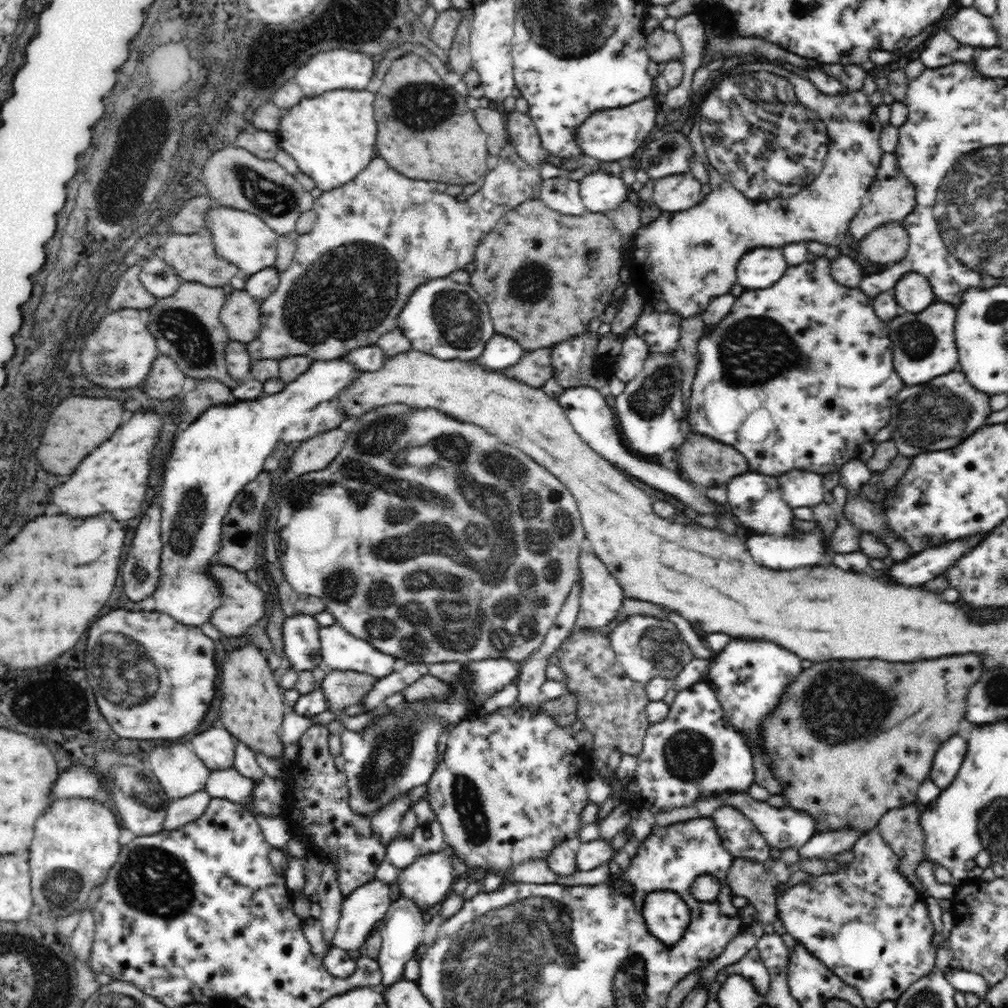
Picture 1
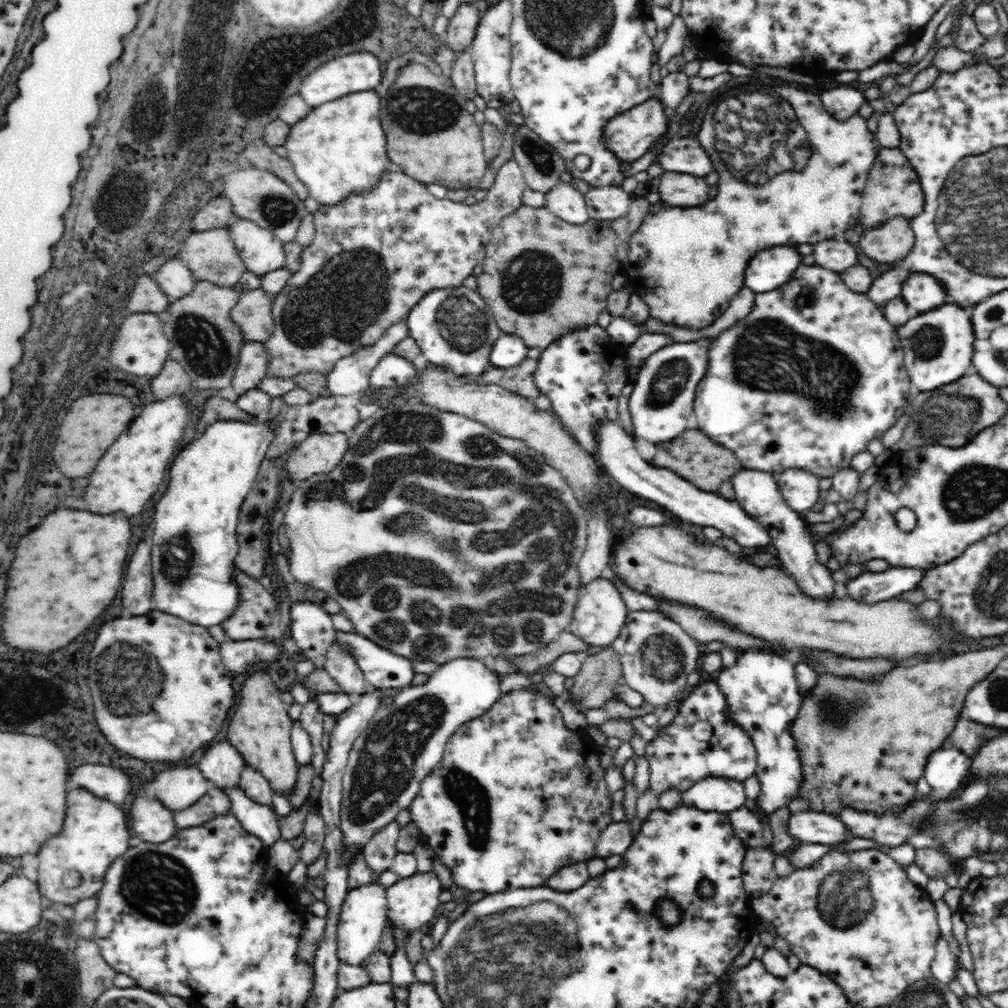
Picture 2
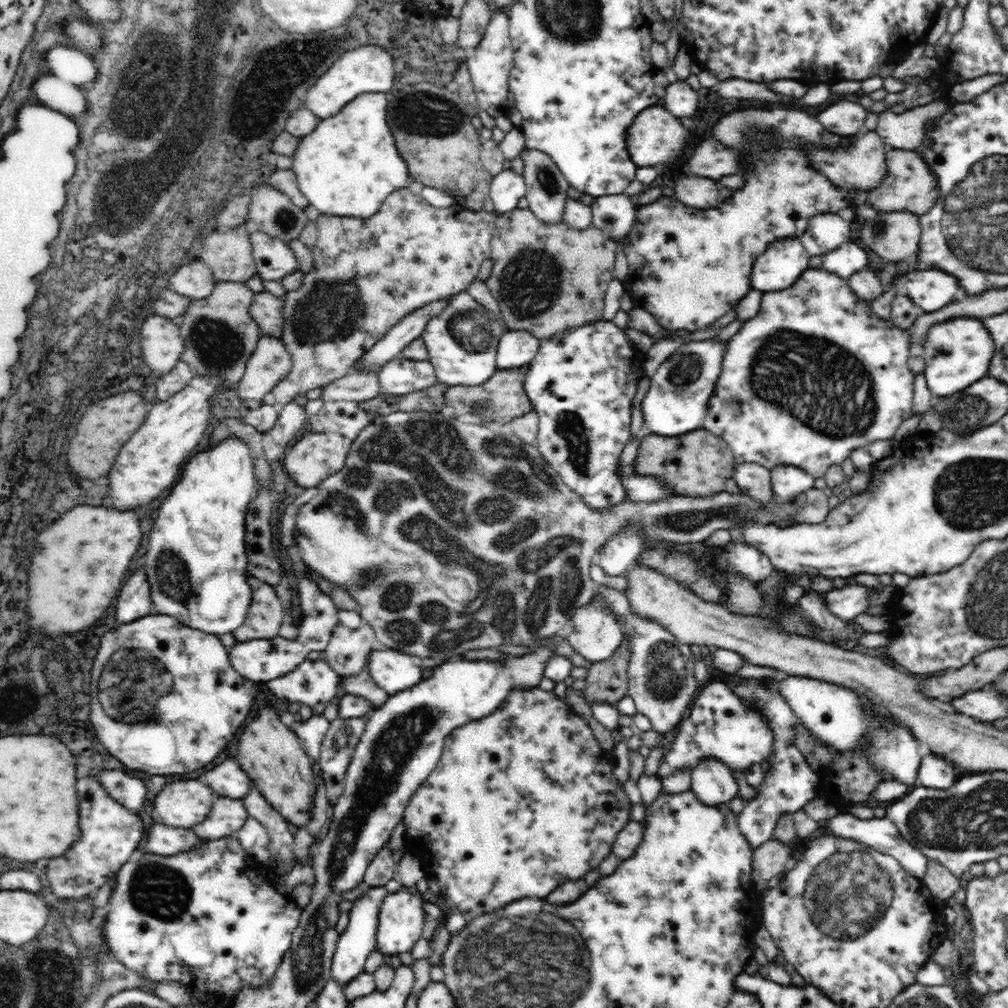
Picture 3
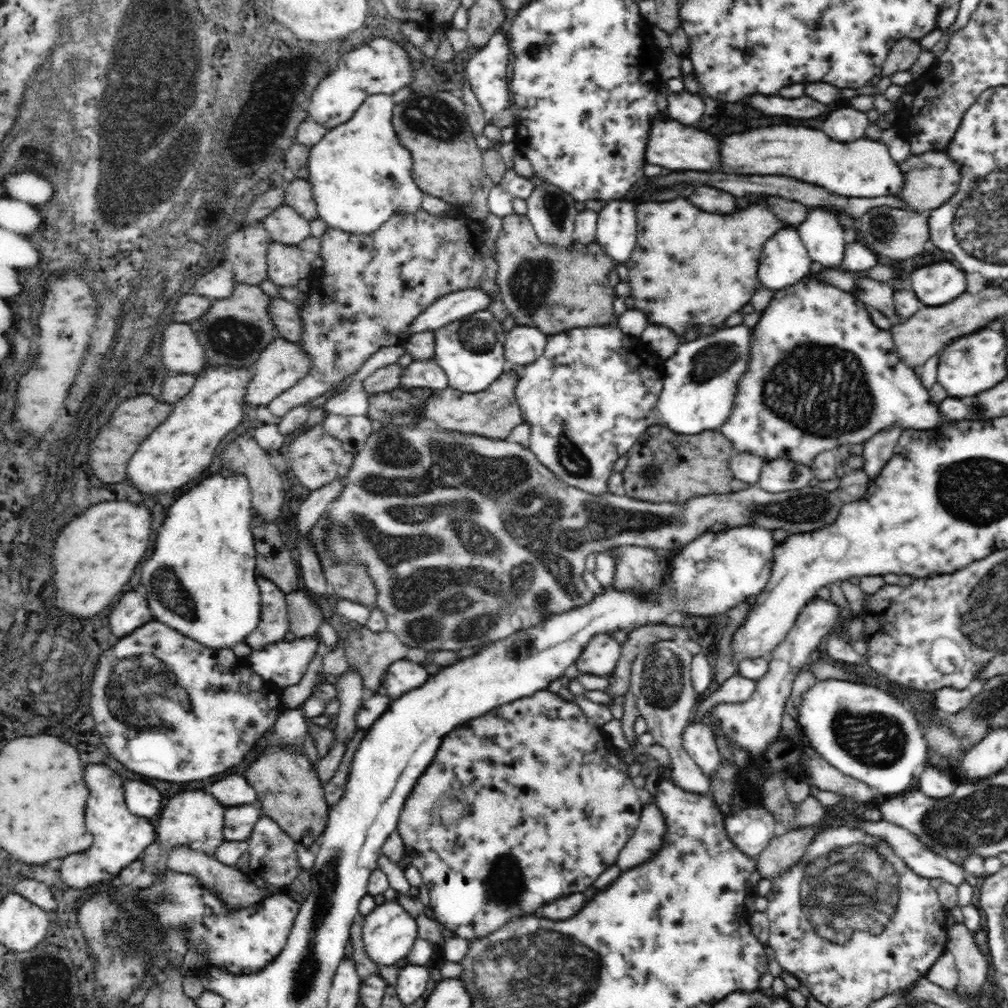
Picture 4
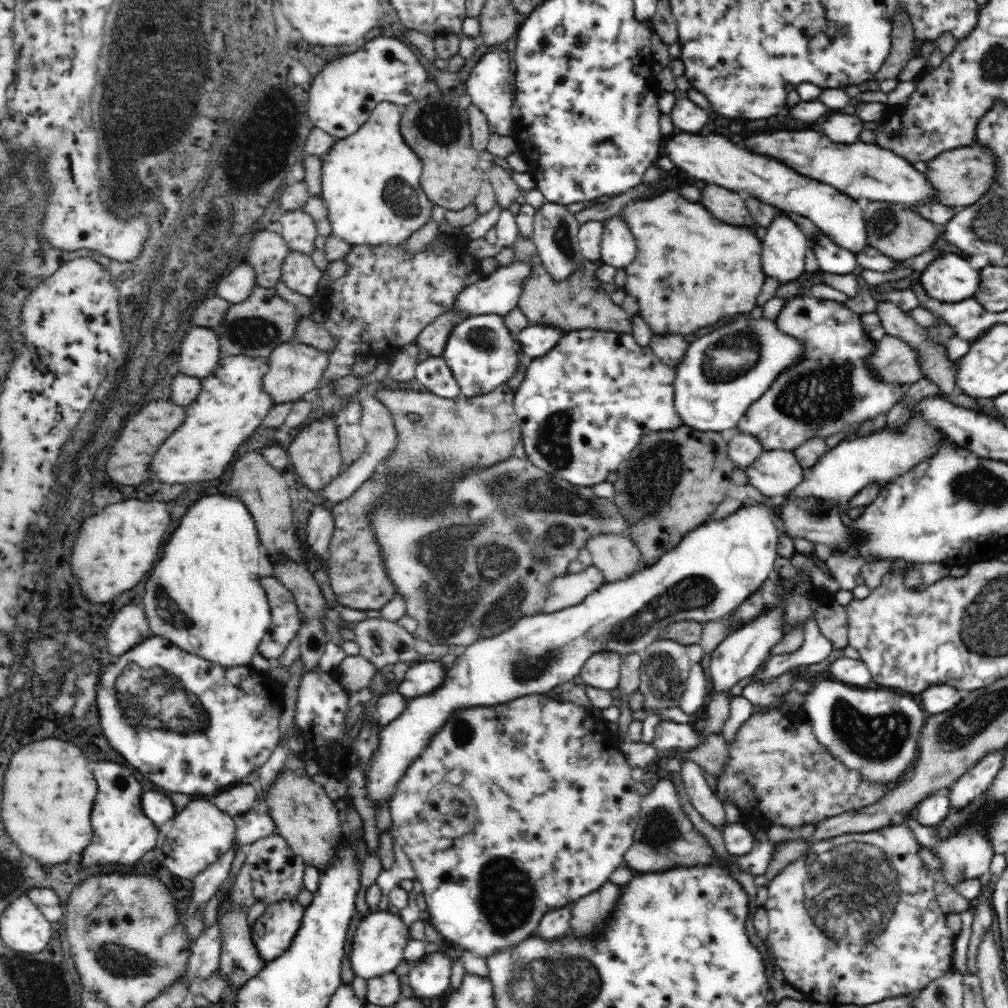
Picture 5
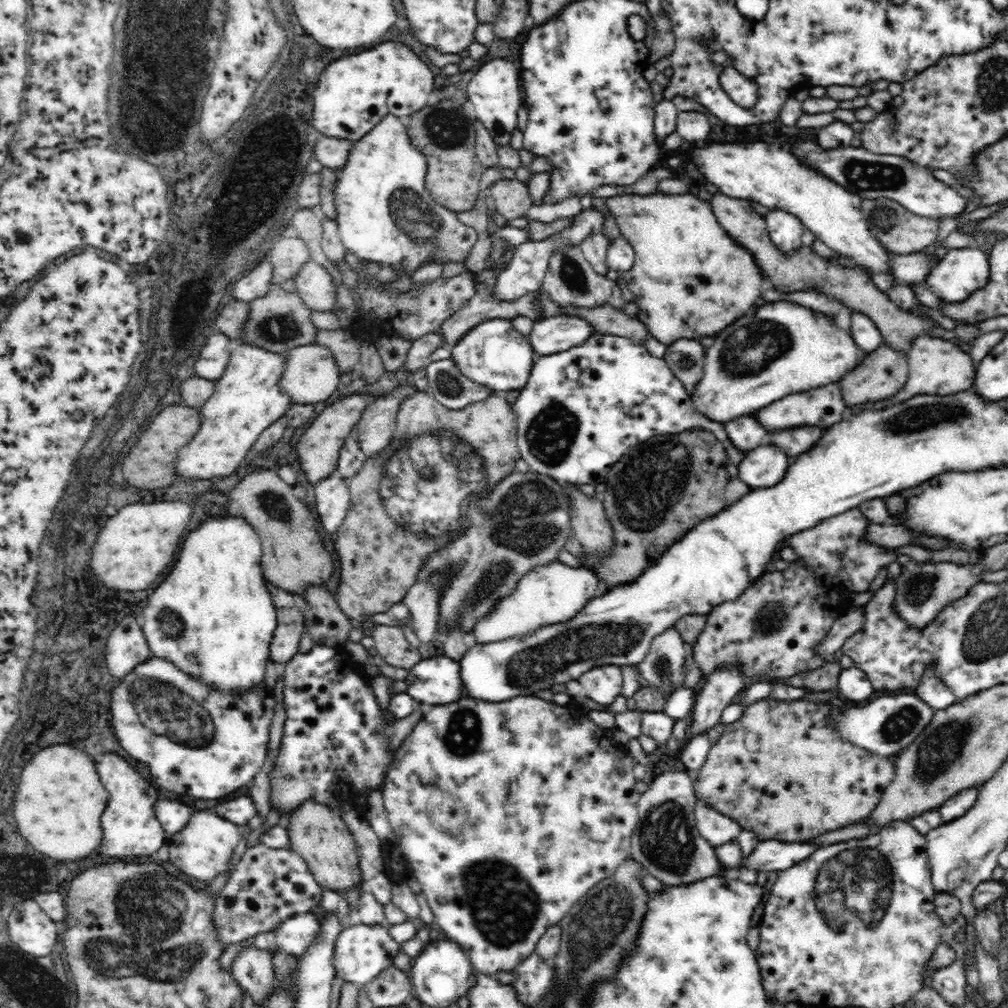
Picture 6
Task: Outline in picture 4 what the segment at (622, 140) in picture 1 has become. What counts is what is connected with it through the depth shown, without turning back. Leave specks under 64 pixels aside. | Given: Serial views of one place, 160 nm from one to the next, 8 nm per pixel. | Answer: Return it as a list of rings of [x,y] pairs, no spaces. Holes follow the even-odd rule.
[[[665,116],[655,118],[650,129],[649,142],[645,146],[645,161],[660,167],[682,168],[682,170],[696,170],[696,172],[716,172],[716,144],[720,144],[714,136],[700,132],[692,126],[682,126],[678,121]]]

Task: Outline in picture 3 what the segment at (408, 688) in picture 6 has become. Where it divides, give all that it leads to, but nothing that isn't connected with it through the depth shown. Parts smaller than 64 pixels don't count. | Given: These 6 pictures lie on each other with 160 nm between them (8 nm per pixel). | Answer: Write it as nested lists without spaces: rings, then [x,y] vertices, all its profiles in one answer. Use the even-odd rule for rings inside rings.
[[[375,645],[367,656],[369,675],[389,695],[412,688],[423,680],[422,667],[403,652]]]

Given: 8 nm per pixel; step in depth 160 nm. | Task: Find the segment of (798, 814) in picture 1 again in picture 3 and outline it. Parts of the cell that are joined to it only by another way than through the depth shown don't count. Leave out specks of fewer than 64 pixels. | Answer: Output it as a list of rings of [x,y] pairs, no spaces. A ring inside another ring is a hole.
[[[708,758],[691,770],[691,790],[704,804],[727,803],[738,795],[738,786],[732,771],[717,759]],[[839,813],[838,816],[828,819],[828,822],[826,822],[826,834],[855,840],[878,850],[878,852],[895,857],[899,861],[900,866],[905,868],[914,879],[922,879],[926,874],[929,858],[919,848],[904,840],[900,831],[897,830],[897,826],[889,818],[872,817],[871,819],[859,819],[850,813]]]

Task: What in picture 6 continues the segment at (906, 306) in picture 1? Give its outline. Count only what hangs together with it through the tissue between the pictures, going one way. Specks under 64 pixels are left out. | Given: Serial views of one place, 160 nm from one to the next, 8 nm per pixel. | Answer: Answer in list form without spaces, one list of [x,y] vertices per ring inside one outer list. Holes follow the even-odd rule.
[[[951,248],[929,274],[926,283],[930,290],[948,303],[962,302],[973,292],[984,288],[989,281],[989,255],[979,248]]]

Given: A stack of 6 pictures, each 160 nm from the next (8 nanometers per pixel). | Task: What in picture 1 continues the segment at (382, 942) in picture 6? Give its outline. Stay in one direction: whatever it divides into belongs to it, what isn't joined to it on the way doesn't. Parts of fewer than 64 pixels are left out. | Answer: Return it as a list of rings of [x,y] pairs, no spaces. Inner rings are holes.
[[[445,845],[436,853],[416,857],[398,877],[400,897],[414,901],[422,913],[428,913],[430,908],[442,903],[446,894],[450,894],[450,886],[456,882],[450,866],[454,853],[450,845]]]

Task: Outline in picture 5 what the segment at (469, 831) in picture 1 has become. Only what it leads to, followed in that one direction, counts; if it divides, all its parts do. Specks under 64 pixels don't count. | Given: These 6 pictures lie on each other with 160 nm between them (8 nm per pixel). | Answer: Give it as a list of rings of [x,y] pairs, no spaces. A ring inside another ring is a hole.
[[[527,695],[524,697],[519,697],[511,702],[504,704],[493,705],[492,707],[460,707],[459,711],[454,711],[450,716],[448,716],[448,720],[444,724],[442,728],[434,736],[432,736],[431,740],[432,744],[428,746],[428,748],[424,748],[424,754],[419,756],[414,763],[411,764],[407,768],[406,774],[402,776],[402,778],[398,782],[398,786],[395,788],[394,794],[391,796],[391,803],[389,804],[389,810],[391,812],[391,819],[394,824],[392,824],[390,832],[393,834],[394,841],[403,846],[404,852],[408,855],[410,862],[412,863],[413,869],[415,870],[416,879],[420,881],[420,884],[423,886],[423,895],[425,897],[425,901],[427,904],[427,911],[425,913],[425,919],[433,927],[443,934],[444,938],[448,938],[448,940],[452,940],[452,942],[458,944],[458,946],[462,946],[465,952],[474,952],[476,956],[480,958],[487,959],[489,956],[493,954],[499,953],[500,951],[505,951],[506,949],[510,949],[513,946],[519,945],[523,943],[528,937],[534,934],[535,930],[538,928],[539,920],[549,912],[553,910],[558,910],[559,908],[564,908],[568,904],[574,904],[577,900],[580,900],[580,897],[586,896],[588,893],[595,892],[598,888],[601,888],[606,882],[610,881],[610,874],[614,872],[616,868],[619,866],[623,866],[625,864],[624,855],[625,852],[632,846],[633,843],[633,834],[635,832],[635,827],[637,826],[637,816],[640,812],[640,792],[636,791],[634,786],[634,780],[630,775],[631,765],[629,762],[623,757],[622,752],[619,750],[619,742],[615,735],[611,734],[606,722],[602,722],[601,720],[594,717],[594,715],[589,712],[586,708],[582,708],[580,706],[576,706],[576,704],[572,704],[569,701],[558,701],[555,699],[550,699],[543,695]],[[438,782],[450,782],[450,784],[456,784],[456,786],[462,786],[470,796],[472,796],[472,800],[474,800],[474,804],[476,804],[476,808],[478,808],[478,822],[476,822],[476,826],[474,826],[474,830],[472,832],[468,832],[468,834],[464,834],[462,838],[454,838],[454,840],[450,840],[450,838],[440,838],[440,844],[434,844],[434,854],[430,854],[428,856],[428,850],[432,848],[432,844],[430,842],[436,842],[434,840],[434,836],[428,832],[428,828],[426,828],[426,824],[424,824],[424,820],[420,820],[420,812],[422,812],[422,808],[424,808],[424,800],[426,800],[426,794],[428,794],[428,786],[436,786]],[[402,828],[408,828],[410,830],[410,836],[412,836],[412,832],[416,834],[420,834],[420,838],[416,838],[416,836],[412,836],[410,840],[412,842],[406,842],[406,838],[404,836],[408,836],[408,834],[402,834]]]

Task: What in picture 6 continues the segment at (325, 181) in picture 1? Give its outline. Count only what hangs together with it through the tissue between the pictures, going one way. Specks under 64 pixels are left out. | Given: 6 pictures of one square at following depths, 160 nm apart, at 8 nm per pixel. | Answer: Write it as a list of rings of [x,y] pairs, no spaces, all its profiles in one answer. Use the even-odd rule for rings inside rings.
[[[393,113],[383,117],[367,136],[356,141],[349,151],[348,161],[337,170],[337,184],[334,188],[334,203],[338,234],[348,252],[361,261],[376,263],[380,267],[392,267],[411,276],[430,261],[445,264],[466,264],[476,242],[476,232],[462,224],[454,213],[437,204],[425,187],[427,161],[409,140],[406,123]]]

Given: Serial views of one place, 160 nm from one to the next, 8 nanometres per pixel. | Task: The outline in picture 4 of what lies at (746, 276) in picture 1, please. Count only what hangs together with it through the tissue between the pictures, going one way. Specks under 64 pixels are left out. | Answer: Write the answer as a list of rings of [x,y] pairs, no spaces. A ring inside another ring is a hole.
[[[787,226],[764,243],[758,278],[764,287],[779,291],[809,277],[812,263],[797,229]]]

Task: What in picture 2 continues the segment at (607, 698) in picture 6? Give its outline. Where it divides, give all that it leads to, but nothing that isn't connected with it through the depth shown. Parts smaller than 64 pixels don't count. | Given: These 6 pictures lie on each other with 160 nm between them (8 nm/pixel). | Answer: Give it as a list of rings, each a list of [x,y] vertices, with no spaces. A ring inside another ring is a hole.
[[[597,577],[582,588],[573,618],[566,629],[568,633],[584,642],[587,646],[610,648],[621,634],[621,628],[625,626],[627,614],[630,612],[620,596],[619,589],[612,580]]]

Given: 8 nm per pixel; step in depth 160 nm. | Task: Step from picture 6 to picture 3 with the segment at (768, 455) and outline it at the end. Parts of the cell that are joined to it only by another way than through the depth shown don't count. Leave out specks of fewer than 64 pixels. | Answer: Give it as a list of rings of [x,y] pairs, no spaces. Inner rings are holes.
[[[779,465],[770,472],[772,492],[782,500],[794,502],[800,494],[814,488],[815,478],[801,468]]]

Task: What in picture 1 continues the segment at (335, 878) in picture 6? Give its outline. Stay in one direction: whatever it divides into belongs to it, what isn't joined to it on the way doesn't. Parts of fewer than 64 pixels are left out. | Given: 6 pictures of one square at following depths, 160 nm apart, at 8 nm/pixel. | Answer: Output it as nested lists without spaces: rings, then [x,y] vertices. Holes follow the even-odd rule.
[[[254,646],[234,650],[228,654],[222,666],[222,706],[220,706],[219,723],[235,738],[244,743],[258,756],[264,756],[274,763],[282,762],[284,744],[281,728],[287,705],[284,693],[268,668],[266,658]]]

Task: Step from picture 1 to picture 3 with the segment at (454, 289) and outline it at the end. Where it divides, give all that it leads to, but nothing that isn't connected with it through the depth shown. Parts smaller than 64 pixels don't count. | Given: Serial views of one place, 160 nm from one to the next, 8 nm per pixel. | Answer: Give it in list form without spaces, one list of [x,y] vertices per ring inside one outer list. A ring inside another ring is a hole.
[[[462,291],[446,299],[445,308],[429,319],[420,337],[424,339],[429,361],[441,384],[471,387],[484,384],[498,370],[497,346],[504,333],[504,327],[492,311]]]

